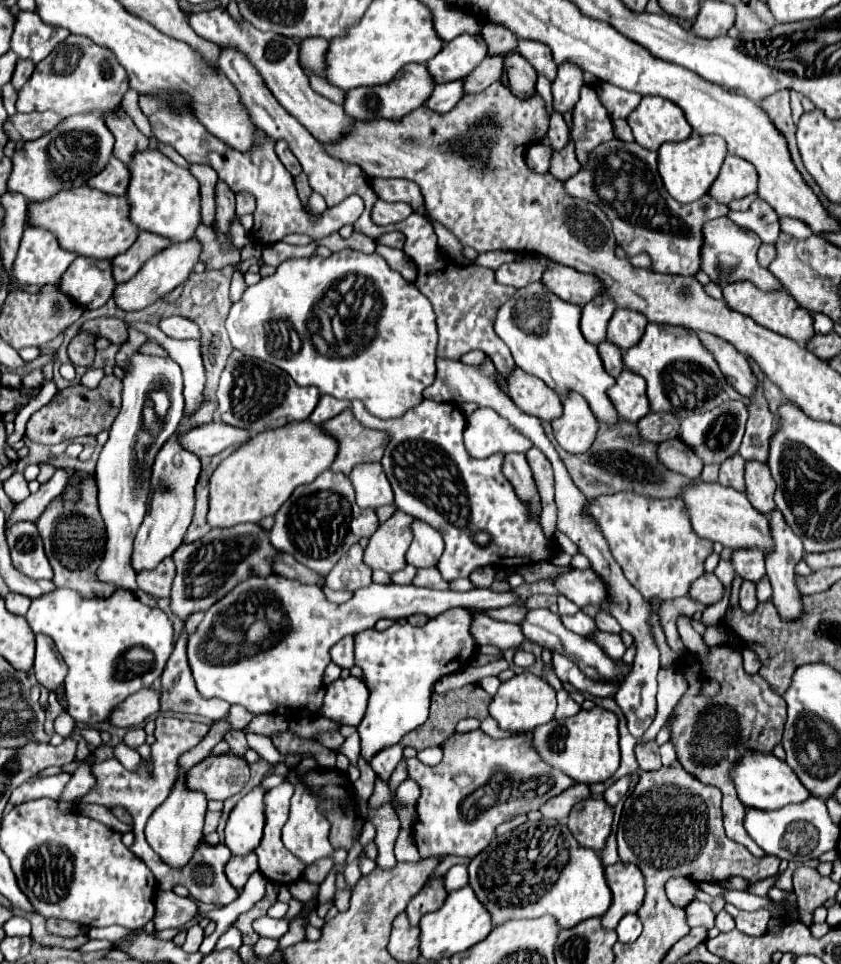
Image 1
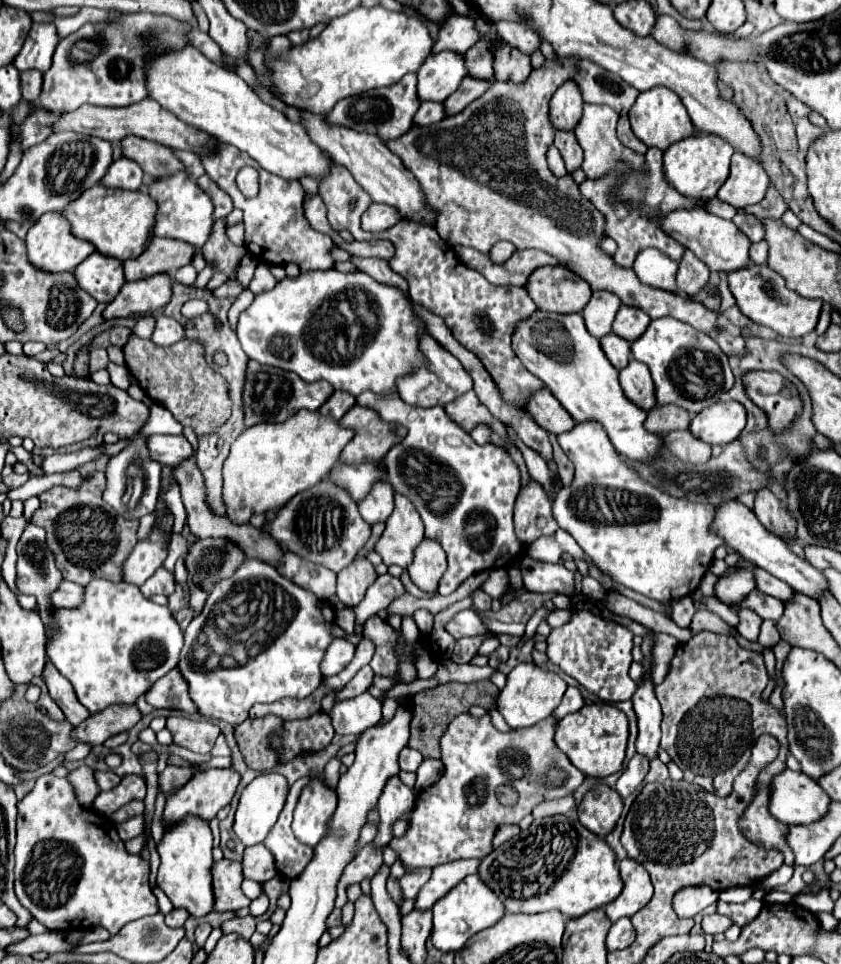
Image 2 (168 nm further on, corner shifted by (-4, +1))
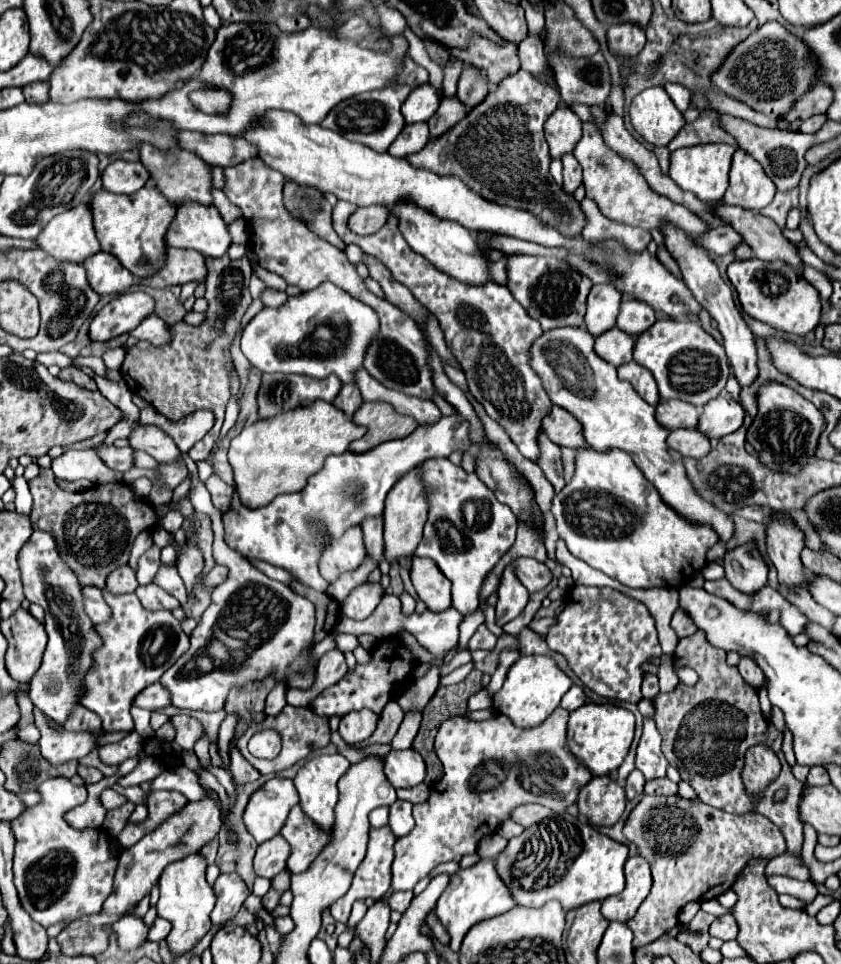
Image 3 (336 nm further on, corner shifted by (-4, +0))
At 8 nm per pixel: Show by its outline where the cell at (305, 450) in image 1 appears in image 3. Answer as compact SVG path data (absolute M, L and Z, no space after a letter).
M323 400L257 420L243 428L243 432L231 440L229 448L229 462L233 466L239 498L249 508L259 508L279 494L299 492L303 484L307 484L307 476L315 474L327 456L343 454L349 444L365 432L367 428L357 426L339 408Z

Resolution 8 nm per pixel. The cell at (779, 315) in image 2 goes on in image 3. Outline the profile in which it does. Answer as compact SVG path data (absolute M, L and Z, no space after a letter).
M759 258L735 260L727 268L727 276L739 294L741 308L749 316L795 336L807 336L819 324L821 318L819 292L807 280L799 278L793 266L781 260L771 260L771 262Z

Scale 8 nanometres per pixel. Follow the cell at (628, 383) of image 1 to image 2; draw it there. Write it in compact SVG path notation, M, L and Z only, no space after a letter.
M631 359L629 365L619 373L619 383L623 387L625 397L641 407L643 411L651 411L655 407L655 391L649 367Z

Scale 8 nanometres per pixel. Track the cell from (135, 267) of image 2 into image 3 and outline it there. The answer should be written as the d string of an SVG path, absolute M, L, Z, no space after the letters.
M169 248L163 272L157 272L155 276L151 276L151 280L141 280L141 284L147 284L151 288L169 288L175 284L183 286L187 282L201 284L205 282L205 278L207 278L207 266L205 258L199 256L199 252Z

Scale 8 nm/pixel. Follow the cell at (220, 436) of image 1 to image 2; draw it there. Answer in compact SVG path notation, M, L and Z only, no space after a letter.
M151 435L147 443L153 459L159 459L161 465L177 465L195 455L185 435Z

